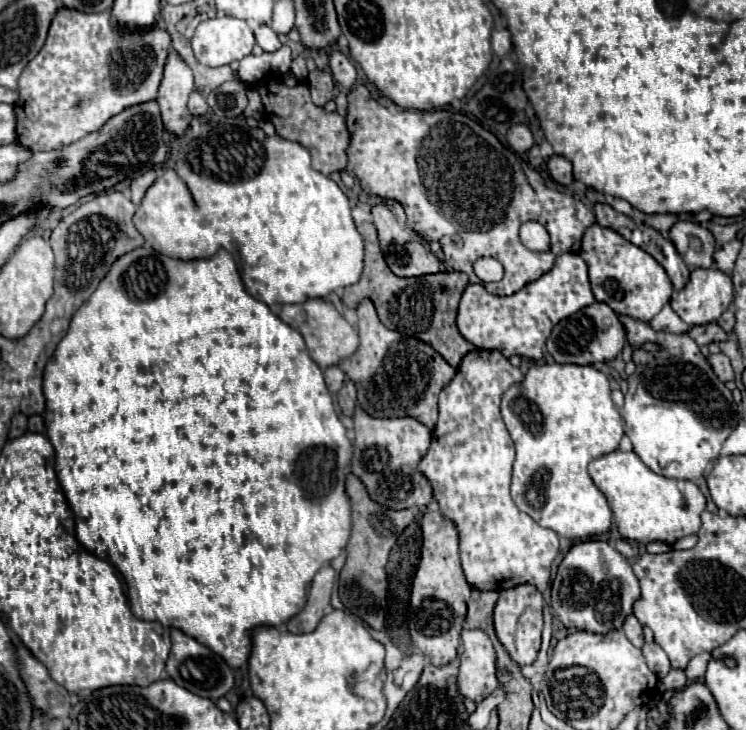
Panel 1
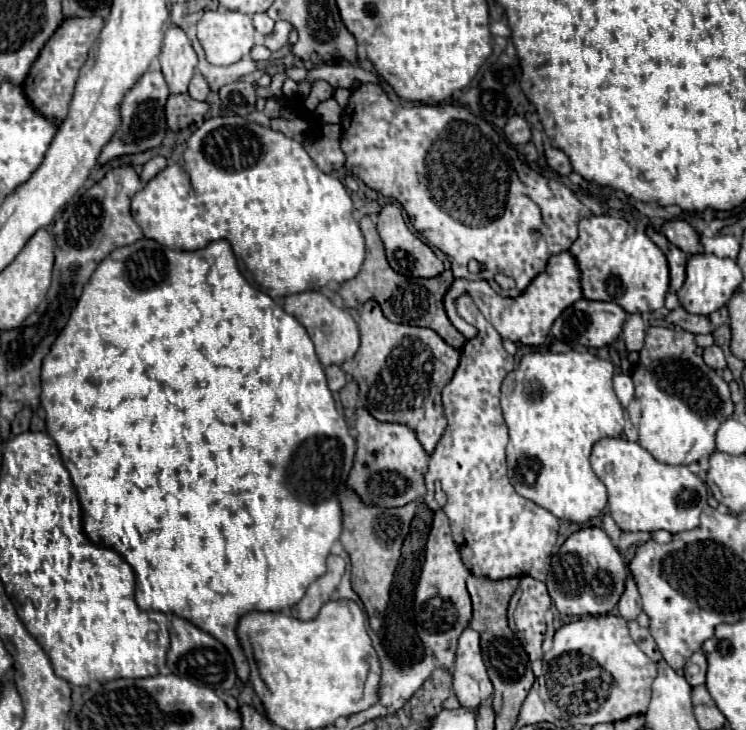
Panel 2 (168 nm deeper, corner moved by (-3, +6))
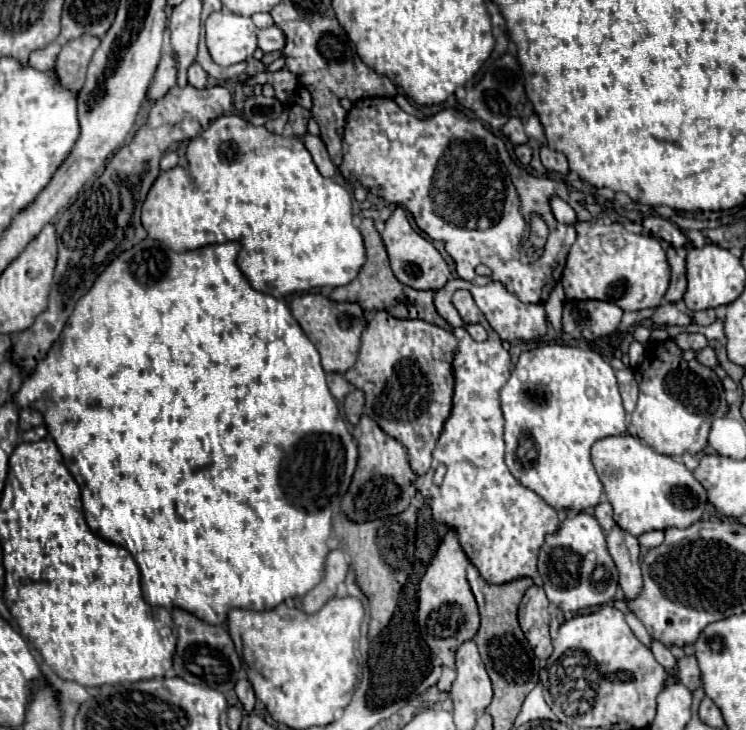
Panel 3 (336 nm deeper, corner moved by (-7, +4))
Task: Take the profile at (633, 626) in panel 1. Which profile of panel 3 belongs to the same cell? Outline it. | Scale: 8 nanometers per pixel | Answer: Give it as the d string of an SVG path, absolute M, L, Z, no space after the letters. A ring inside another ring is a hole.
M613 527L607 533L607 549L619 569L619 585L627 599L633 599L643 589L641 567L639 567L639 541L621 527Z

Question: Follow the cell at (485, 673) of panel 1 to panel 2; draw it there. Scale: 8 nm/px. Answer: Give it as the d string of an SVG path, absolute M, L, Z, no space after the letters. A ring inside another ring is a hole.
M467 627L459 637L453 689L459 697L459 703L469 709L475 709L483 699L493 695L493 685L481 655L479 633L471 627Z

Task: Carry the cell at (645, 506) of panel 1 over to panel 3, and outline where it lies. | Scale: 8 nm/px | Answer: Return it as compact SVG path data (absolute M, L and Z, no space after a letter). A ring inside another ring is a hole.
M625 411L623 435L599 439L591 447L591 459L603 483L605 495L613 507L615 523L635 537L653 529L665 531L669 527L683 529L693 525L703 517L703 511L707 507L703 485L693 477L681 459L661 455L645 445L645 441L637 437L631 415L633 411Z

